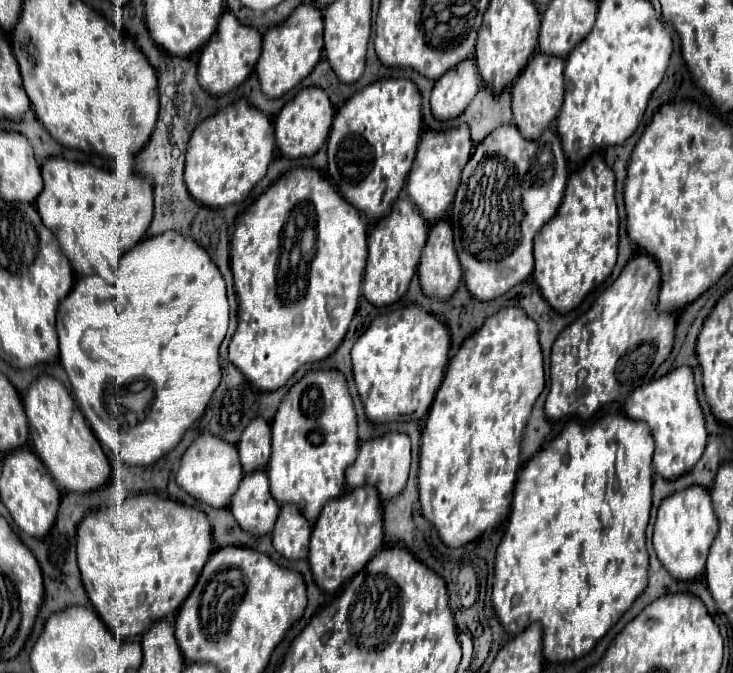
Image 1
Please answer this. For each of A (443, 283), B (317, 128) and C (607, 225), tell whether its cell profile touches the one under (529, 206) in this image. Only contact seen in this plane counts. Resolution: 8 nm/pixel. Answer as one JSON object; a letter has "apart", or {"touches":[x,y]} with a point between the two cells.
{"A":{"touches":[455,248]},"B":"apart","C":{"touches":[548,222]}}

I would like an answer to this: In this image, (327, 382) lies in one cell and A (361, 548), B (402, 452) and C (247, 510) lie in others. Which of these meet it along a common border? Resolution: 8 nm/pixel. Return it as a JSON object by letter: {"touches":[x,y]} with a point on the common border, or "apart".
{"A":{"touches":[326,503]},"B":{"touches":[350,464]},"C":{"touches":[269,489]}}

